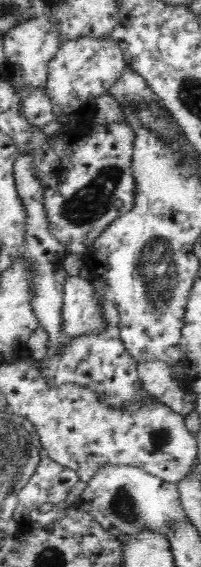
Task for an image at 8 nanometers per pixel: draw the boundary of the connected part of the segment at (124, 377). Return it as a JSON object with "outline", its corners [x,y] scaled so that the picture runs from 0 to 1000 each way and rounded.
{"outline":[[[468,492],[453,501],[483,515],[493,538],[507,538],[512,566],[532,568],[522,580],[502,587],[363,594],[363,601],[343,608],[323,608],[294,623],[264,623],[239,637],[199,644],[214,667],[234,677],[264,681],[353,674],[423,681],[463,688],[483,695],[483,702],[522,705],[552,720],[562,716],[627,720],[637,714],[677,713],[701,705],[746,705],[761,698],[706,686],[706,675],[687,667],[687,640],[632,621],[592,591],[602,580],[592,575],[597,554],[572,536],[562,515],[547,513],[532,501],[488,492]]]}

